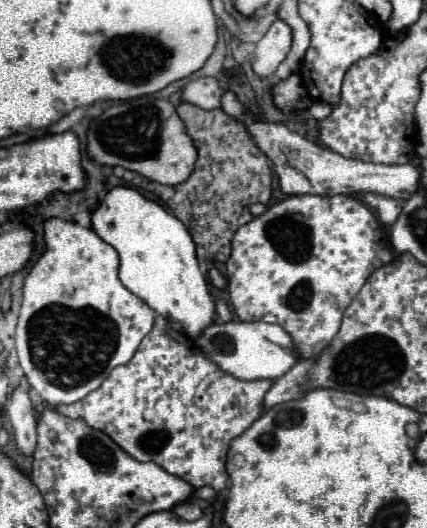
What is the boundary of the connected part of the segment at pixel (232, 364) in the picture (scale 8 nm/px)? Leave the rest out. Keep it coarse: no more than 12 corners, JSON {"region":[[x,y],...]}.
{"region":[[268,322],[212,324],[194,342],[240,380],[276,380],[300,360]]}

